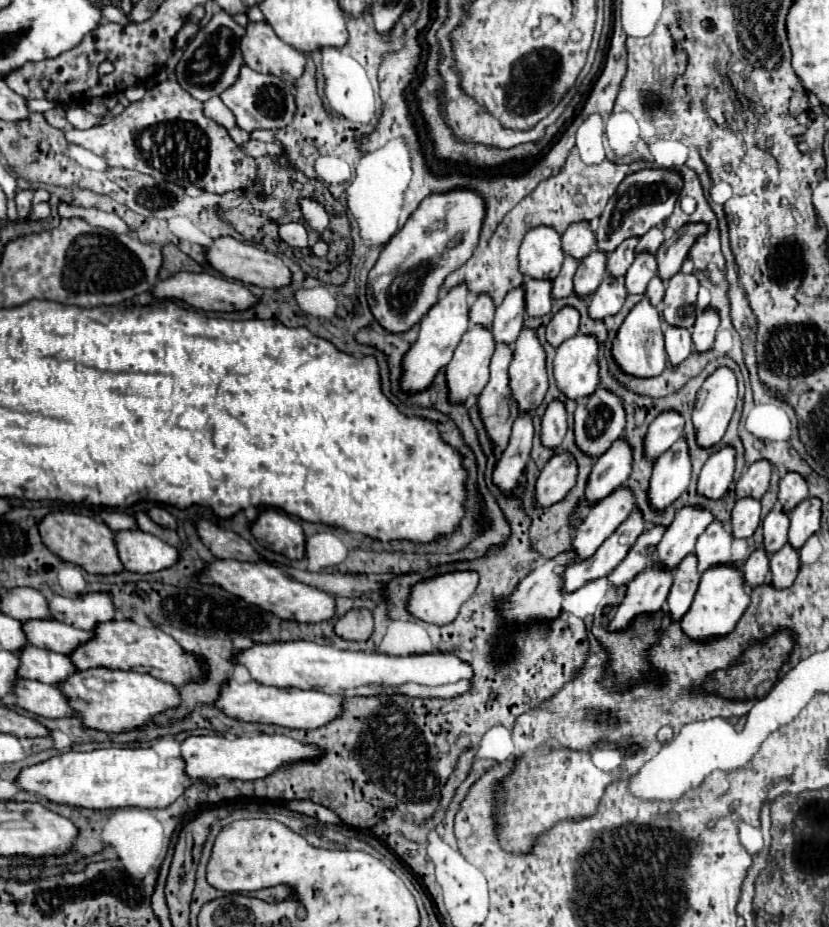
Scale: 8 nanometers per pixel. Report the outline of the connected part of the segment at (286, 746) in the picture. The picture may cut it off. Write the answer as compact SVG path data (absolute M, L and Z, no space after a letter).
M243 728L243 736L221 736L221 734L213 734L213 736L189 736L181 742L181 758L185 760L185 774L191 780L217 780L217 778L239 778L239 780L257 780L263 776L269 776L271 772L275 772L283 762L299 762L299 760L317 760L319 758L319 750L311 744L301 744L289 736L281 734L245 734Z

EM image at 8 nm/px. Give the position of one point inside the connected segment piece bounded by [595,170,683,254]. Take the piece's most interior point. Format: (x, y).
(644, 200)

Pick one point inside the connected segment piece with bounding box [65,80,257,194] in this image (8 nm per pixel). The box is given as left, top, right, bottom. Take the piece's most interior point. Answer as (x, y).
(165, 135)

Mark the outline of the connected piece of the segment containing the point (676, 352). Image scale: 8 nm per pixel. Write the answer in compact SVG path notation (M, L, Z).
M663 322L665 330L665 350L667 350L667 366L679 366L683 358L689 358L693 352L691 332L685 328L673 328Z

